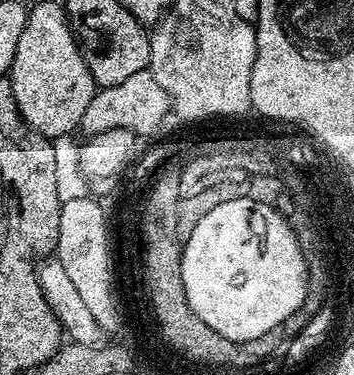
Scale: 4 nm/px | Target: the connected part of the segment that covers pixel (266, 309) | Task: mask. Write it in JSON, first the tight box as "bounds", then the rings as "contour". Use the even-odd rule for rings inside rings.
{"bounds":[182,201,309,346],"contour":[[[259,201],[224,202],[205,214],[182,245],[182,263],[185,266],[185,294],[197,318],[240,346],[253,338],[261,338],[261,334],[269,330],[278,329],[307,298],[309,264],[304,250],[299,247],[296,229],[278,209]]]}

